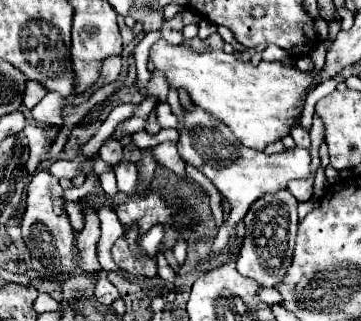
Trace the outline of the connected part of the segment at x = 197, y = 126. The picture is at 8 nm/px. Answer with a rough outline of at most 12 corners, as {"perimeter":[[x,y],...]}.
{"perimeter":[[169,103],[157,123],[181,133],[181,159],[231,203],[211,255],[249,207],[311,173],[307,149],[249,149],[223,121]]}

